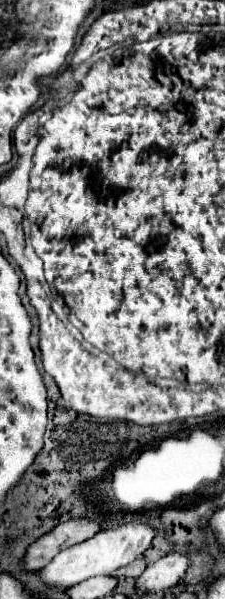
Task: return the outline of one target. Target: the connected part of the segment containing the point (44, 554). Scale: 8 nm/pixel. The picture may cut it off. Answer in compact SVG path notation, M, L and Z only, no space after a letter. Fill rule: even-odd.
M69 520L65 524L59 524L55 530L41 536L25 550L23 570L35 572L41 566L47 566L47 562L51 562L55 554L73 544L81 544L83 540L93 538L95 532L99 532L99 526L91 520Z

